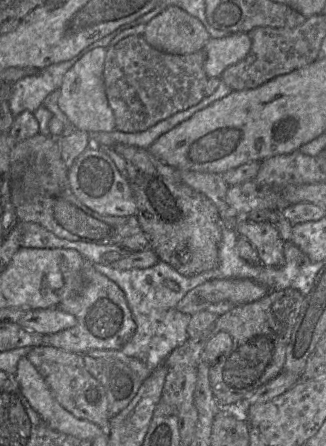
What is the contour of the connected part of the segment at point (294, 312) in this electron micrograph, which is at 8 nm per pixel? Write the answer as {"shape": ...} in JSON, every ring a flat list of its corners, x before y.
{"shape":[[296,289,270,291,263,298,246,304,235,305,219,316,200,336,188,338,164,360,169,369,196,367,207,342,216,333,225,331,232,337,231,349,209,368,209,381,213,395,221,408,233,408,242,400,277,377,285,363,286,347,297,321,304,295]]}

